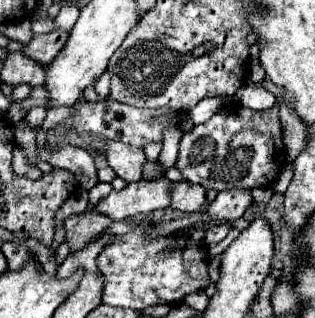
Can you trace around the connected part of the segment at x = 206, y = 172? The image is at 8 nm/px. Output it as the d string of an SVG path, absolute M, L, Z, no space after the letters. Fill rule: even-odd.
M279 104L269 110L247 110L243 106L223 108L205 124L193 126L181 138L179 168L187 182L201 184L213 190L229 188L259 188L273 186L285 166L285 146L279 128Z

